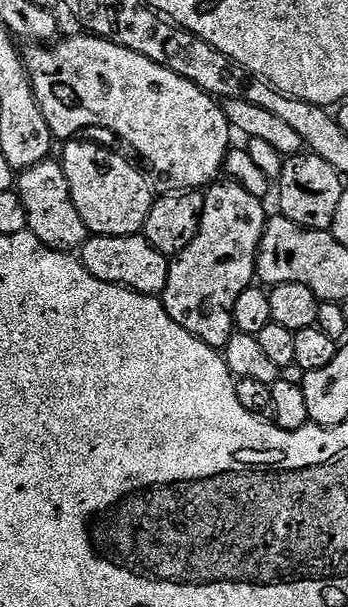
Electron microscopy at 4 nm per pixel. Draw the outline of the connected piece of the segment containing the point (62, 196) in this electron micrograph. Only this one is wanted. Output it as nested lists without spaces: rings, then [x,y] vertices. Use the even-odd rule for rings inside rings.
[[[47,159],[21,170],[16,177],[16,192],[24,203],[24,211],[28,211],[27,230],[36,235],[40,243],[61,253],[73,254],[81,250],[88,239],[88,230],[84,219],[80,219],[80,211],[76,211],[76,203],[72,203],[68,175],[64,175],[61,160]]]

